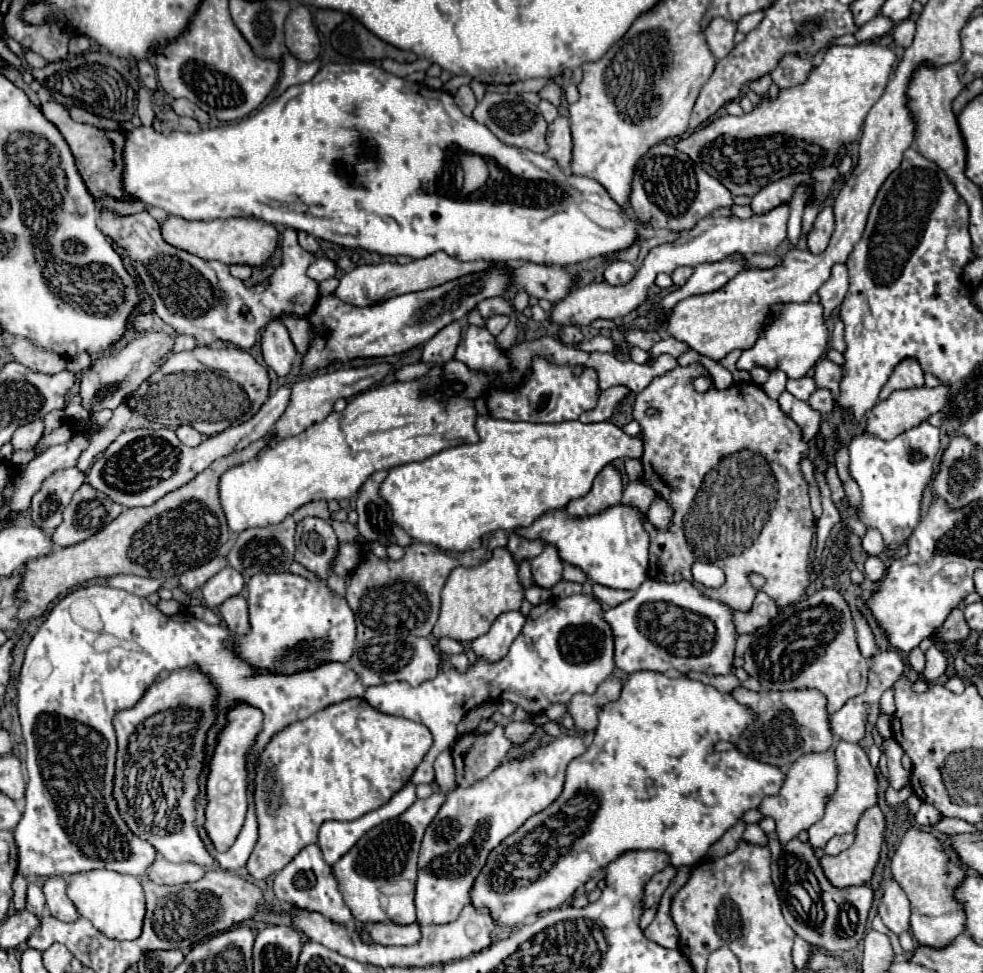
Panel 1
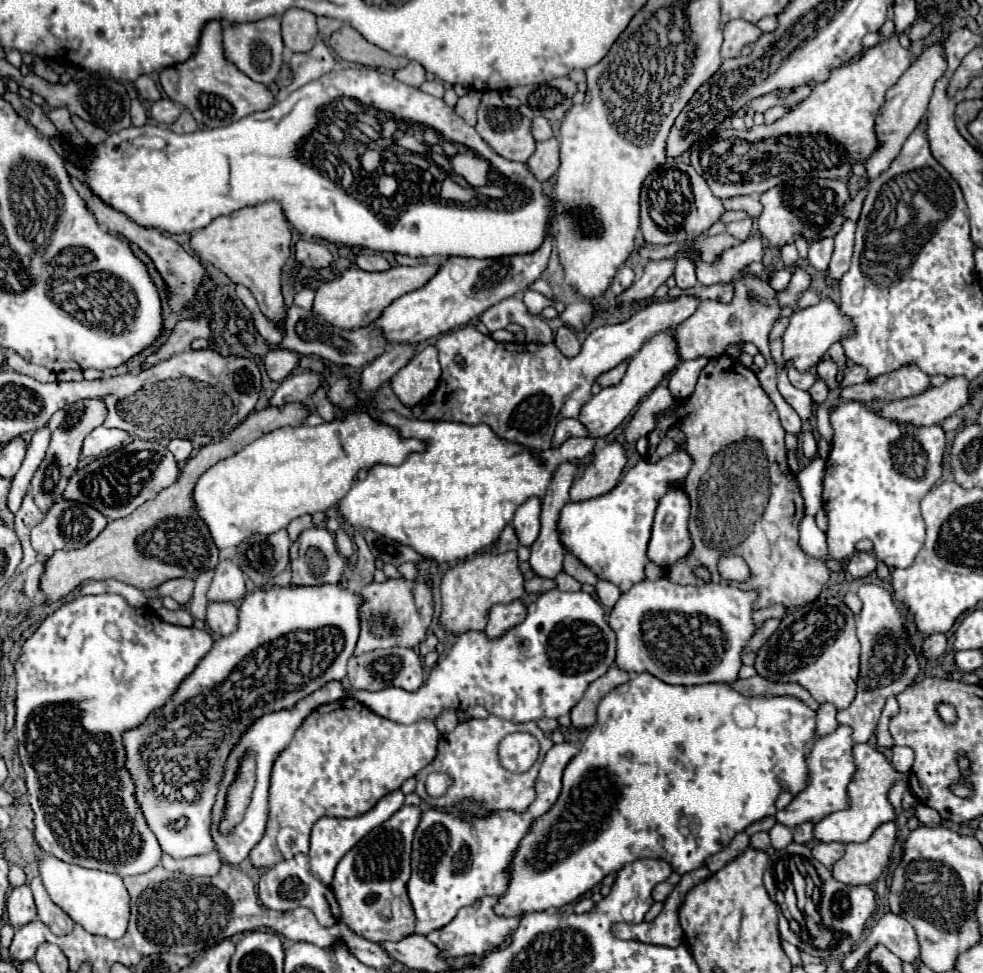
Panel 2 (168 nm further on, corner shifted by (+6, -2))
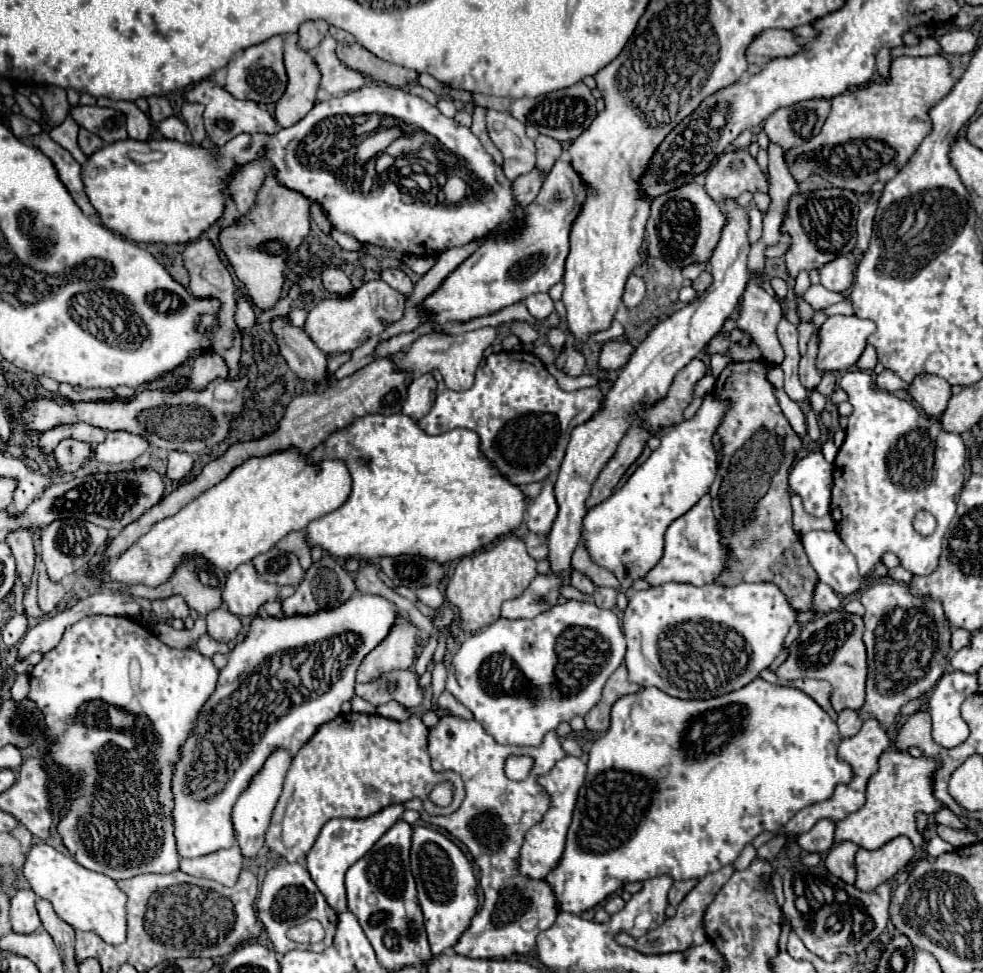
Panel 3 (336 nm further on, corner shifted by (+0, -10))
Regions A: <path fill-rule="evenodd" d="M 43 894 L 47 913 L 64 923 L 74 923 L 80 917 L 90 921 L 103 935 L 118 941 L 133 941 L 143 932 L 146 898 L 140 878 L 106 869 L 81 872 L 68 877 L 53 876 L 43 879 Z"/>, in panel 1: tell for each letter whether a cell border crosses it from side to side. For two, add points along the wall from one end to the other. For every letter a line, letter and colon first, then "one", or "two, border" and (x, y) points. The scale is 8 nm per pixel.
A: two, border (67, 877), (66, 894), (80, 915)

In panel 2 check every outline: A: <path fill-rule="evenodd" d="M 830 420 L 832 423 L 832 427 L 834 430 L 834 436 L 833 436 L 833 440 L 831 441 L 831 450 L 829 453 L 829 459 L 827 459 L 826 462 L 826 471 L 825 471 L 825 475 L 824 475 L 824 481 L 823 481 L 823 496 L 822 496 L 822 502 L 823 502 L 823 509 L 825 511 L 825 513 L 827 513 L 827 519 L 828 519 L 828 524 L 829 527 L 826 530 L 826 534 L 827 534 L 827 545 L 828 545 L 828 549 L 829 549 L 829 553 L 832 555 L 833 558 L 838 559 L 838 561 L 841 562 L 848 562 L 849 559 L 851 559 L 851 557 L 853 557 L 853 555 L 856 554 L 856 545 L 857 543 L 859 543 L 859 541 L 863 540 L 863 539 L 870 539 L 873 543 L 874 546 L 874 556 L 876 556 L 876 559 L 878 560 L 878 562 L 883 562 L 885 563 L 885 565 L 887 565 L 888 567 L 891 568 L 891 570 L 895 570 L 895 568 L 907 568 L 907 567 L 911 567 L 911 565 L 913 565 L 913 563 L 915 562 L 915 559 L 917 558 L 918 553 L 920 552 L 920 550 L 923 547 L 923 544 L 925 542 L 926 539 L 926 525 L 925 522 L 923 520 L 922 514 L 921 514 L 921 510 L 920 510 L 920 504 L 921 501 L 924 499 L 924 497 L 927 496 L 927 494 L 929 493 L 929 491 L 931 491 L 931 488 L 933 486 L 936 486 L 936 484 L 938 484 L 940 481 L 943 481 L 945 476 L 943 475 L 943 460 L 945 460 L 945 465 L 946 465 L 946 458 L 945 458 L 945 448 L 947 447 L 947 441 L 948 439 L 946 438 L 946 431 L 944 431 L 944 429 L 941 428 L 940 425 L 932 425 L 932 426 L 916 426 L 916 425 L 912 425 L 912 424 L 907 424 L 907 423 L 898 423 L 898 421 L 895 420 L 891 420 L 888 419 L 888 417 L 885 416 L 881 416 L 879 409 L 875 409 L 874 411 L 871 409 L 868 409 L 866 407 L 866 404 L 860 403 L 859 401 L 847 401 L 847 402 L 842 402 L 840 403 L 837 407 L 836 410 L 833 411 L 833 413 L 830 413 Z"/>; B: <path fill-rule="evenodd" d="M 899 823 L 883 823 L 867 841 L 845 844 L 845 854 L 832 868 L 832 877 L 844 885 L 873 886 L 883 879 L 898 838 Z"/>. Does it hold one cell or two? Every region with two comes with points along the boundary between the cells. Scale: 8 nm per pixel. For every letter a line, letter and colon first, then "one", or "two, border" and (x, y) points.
A: one
B: one

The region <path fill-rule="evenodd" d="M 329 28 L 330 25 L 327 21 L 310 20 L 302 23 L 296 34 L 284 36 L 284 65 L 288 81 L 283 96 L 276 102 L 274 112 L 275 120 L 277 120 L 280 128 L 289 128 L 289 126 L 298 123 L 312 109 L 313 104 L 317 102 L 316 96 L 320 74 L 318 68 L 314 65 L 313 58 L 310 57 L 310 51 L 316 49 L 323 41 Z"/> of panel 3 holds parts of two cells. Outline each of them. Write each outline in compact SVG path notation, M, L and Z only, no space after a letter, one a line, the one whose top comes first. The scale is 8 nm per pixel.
M305 21L305 23L299 26L299 30L296 32L298 36L298 48L307 52L313 51L327 36L329 28L330 25L327 21Z
M297 34L284 36L284 65L288 81L274 112L280 128L298 123L317 102L320 74L310 52L298 48L297 42Z

